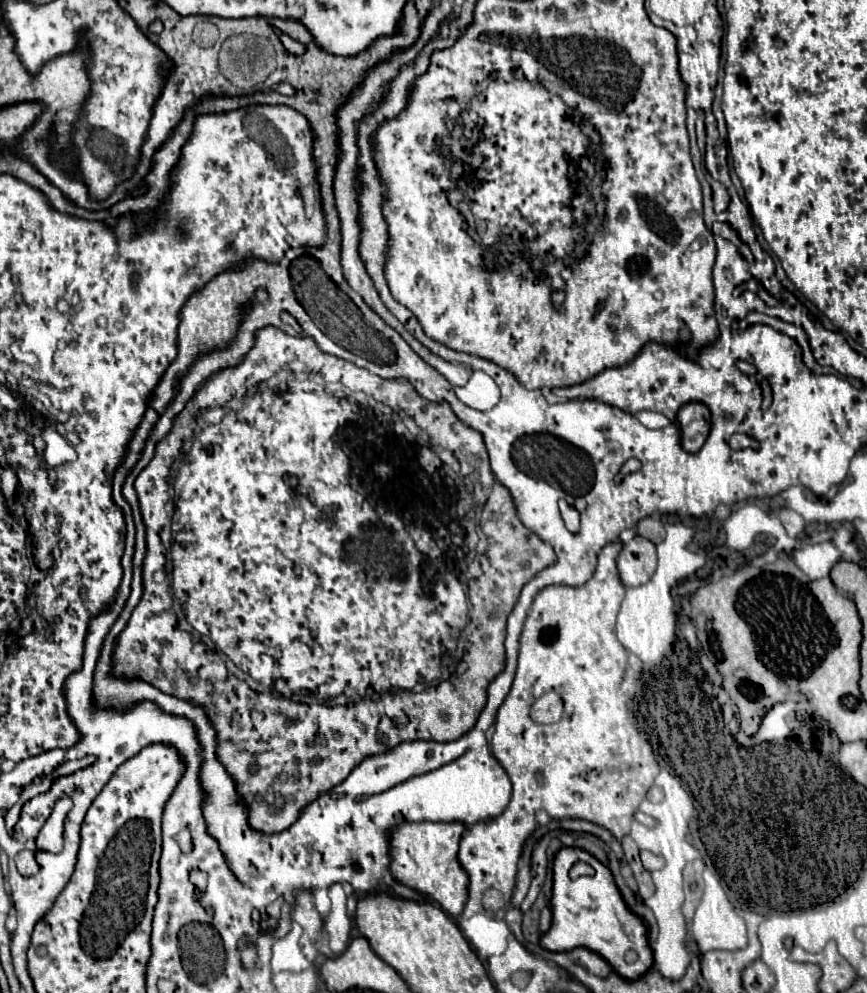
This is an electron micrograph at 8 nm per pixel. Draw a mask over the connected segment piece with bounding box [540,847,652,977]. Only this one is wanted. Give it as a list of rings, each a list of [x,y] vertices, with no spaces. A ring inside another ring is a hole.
[[[562,847],[553,859],[552,872],[552,927],[542,935],[540,945],[550,951],[572,951],[574,947],[586,947],[604,957],[612,965],[612,969],[616,969],[616,973],[624,973],[624,977],[640,977],[640,973],[644,973],[644,969],[652,965],[646,927],[640,917],[628,911],[610,869],[584,849]],[[578,861],[588,863],[596,873],[586,879],[570,879],[568,873]],[[628,953],[636,953],[636,959],[630,961]]]

